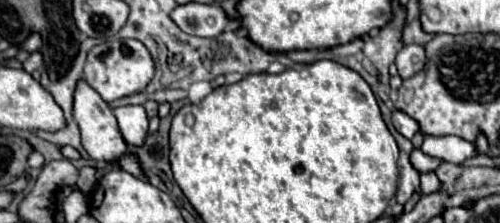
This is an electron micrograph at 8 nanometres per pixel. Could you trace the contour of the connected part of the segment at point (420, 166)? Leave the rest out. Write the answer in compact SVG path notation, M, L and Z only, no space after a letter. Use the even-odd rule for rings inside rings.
M413 148L411 156L409 156L411 164L415 170L419 170L420 173L426 173L428 170L435 170L439 166L441 160L427 156L423 154L419 148Z

